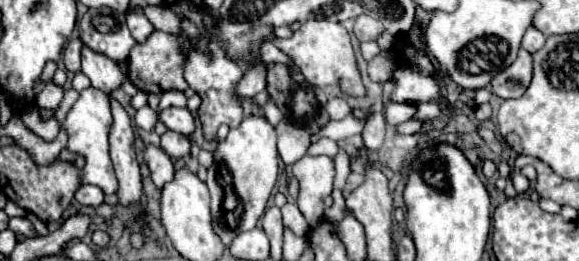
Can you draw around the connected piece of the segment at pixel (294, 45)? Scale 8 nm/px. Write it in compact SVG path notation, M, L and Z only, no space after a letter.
M309 20L305 22L291 38L275 38L273 44L283 50L305 74L307 82L311 86L327 86L327 84L339 84L343 96L355 96L363 98L367 96L367 90L361 82L361 74L357 68L357 60L353 54L349 32L339 22L329 20Z

